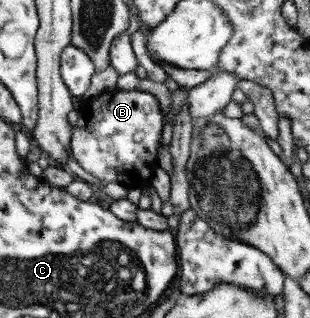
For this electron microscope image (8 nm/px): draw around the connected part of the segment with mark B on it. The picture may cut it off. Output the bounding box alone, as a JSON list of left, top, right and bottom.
[72,88,164,187]

